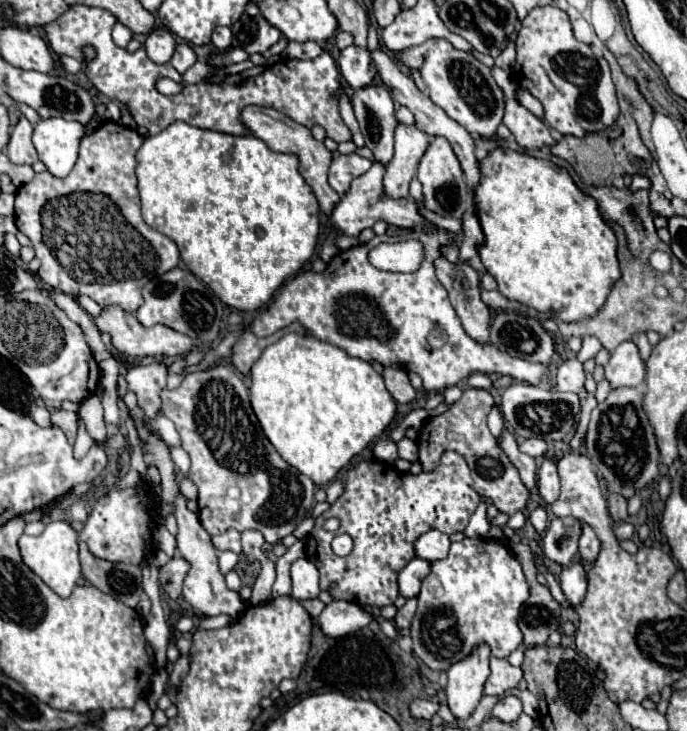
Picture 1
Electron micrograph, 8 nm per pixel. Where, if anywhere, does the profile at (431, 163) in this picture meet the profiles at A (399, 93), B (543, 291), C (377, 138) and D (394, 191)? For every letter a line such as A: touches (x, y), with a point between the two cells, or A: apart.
A: touches (456, 158)
B: touches (472, 199)
C: apart
D: touches (421, 156)

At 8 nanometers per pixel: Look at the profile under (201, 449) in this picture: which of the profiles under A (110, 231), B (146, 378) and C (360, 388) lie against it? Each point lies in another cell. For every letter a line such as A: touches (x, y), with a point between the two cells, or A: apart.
A: apart
B: touches (160, 398)
C: touches (272, 444)

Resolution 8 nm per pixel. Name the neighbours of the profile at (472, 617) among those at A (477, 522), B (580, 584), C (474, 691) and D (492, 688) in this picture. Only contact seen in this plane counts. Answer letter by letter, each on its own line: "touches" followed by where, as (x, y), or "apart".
A: touches (476, 537)
B: apart
C: touches (471, 652)
D: touches (499, 657)

